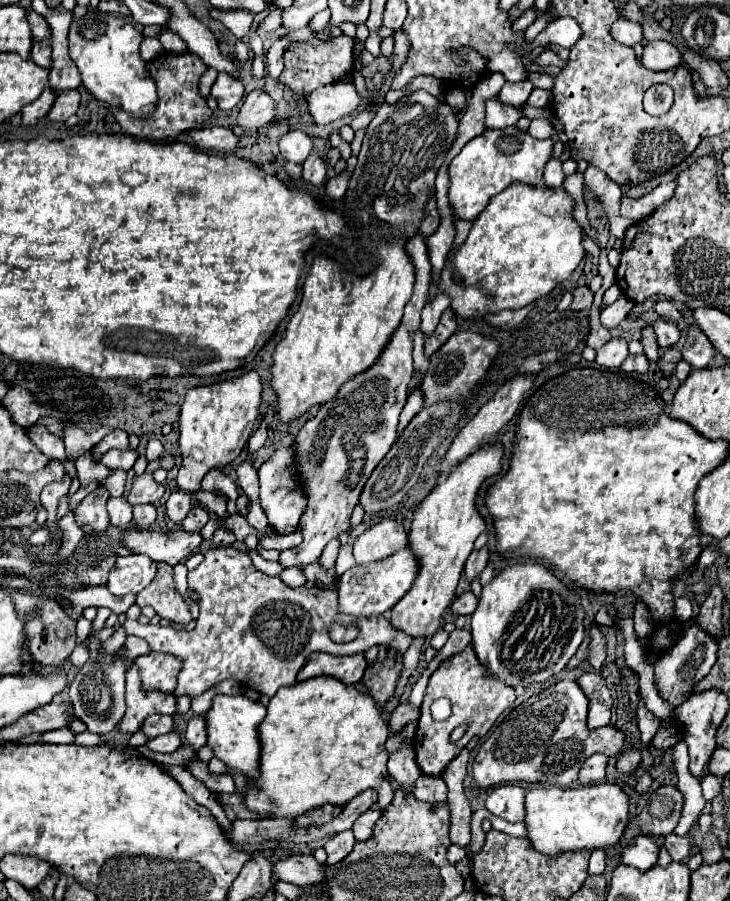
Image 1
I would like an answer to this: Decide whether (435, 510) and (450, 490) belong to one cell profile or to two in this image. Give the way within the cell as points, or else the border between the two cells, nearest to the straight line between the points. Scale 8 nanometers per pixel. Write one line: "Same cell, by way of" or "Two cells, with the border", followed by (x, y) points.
Same cell, by way of (432, 507)

